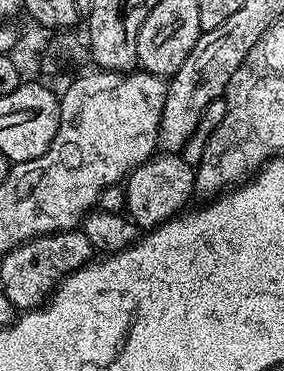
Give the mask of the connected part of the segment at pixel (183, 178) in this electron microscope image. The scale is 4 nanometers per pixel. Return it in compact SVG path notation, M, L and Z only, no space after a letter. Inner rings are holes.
M161 153L132 171L123 187L127 217L131 218L141 231L147 232L176 217L189 205L187 202L194 198L196 189L196 172L190 164L186 164L180 154Z

